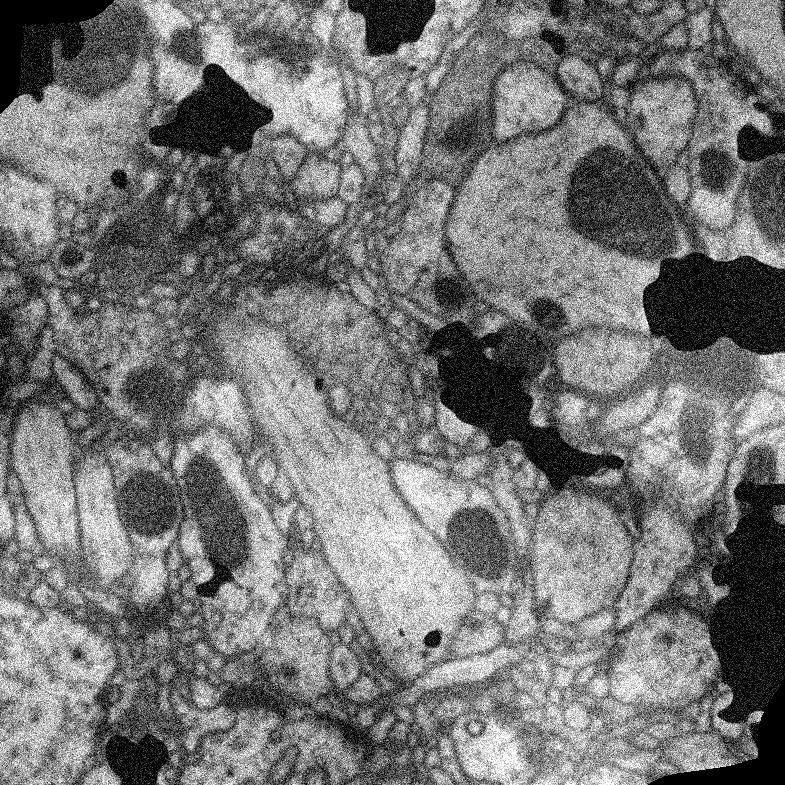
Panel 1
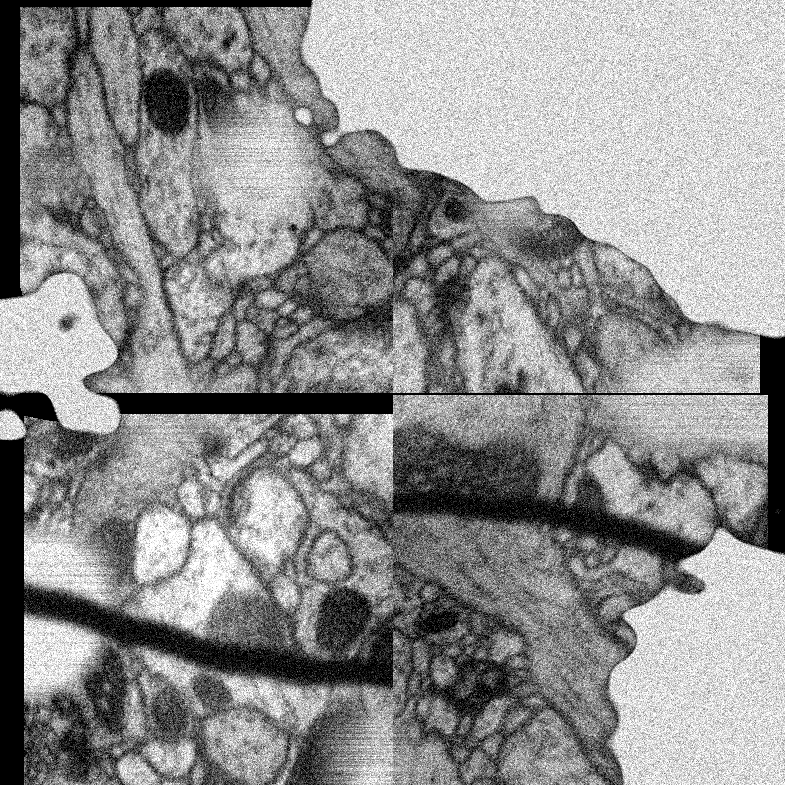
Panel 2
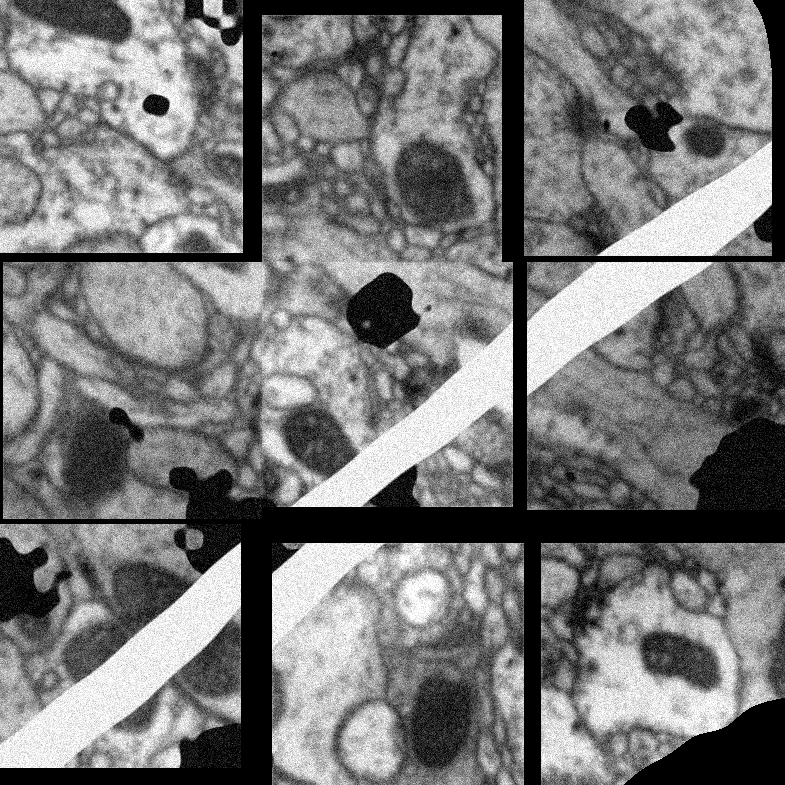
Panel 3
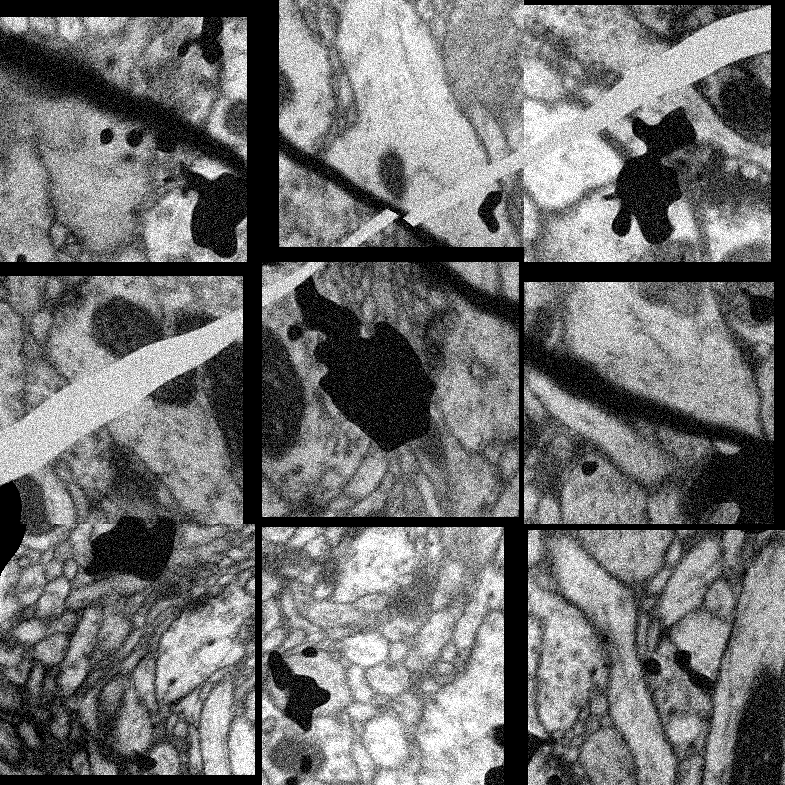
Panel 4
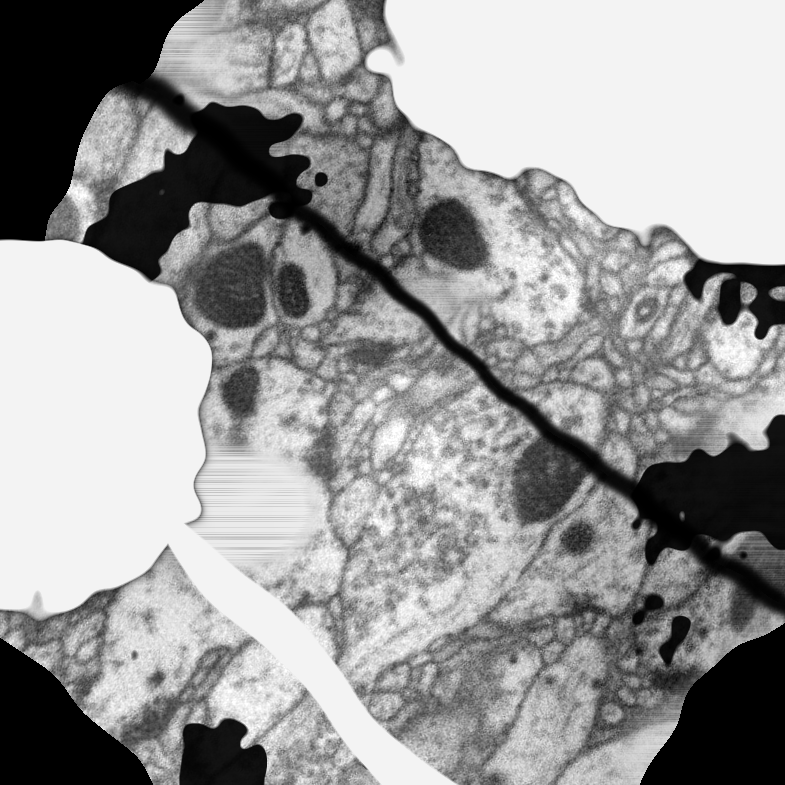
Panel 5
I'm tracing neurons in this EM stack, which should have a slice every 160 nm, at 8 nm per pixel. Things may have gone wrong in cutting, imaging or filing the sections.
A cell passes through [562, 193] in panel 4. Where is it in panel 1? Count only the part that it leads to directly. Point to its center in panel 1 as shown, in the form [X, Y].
[525, 100]

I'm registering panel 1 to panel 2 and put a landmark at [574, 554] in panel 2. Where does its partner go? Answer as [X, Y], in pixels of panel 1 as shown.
[186, 171]

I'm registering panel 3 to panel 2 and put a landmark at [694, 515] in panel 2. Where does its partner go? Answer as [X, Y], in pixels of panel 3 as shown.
[595, 698]

